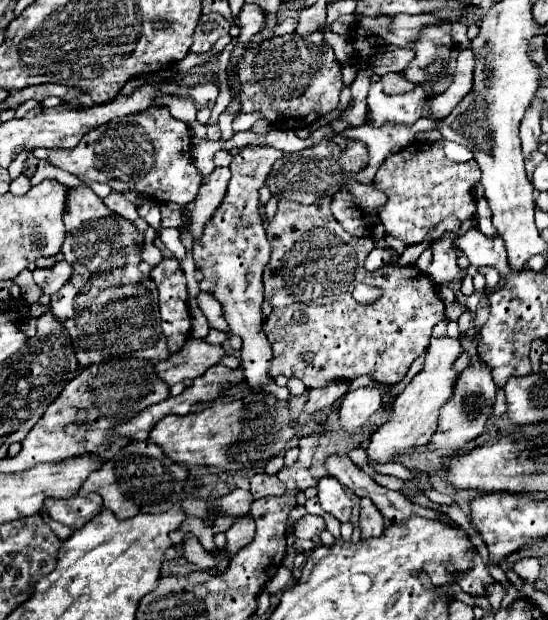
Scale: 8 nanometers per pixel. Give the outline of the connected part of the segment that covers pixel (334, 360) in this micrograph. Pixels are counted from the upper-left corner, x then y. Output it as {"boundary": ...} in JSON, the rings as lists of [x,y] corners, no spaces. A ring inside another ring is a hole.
{"boundary":[[[328,197],[316,199],[312,205],[298,205],[294,201],[280,199],[278,213],[266,227],[266,235],[272,243],[272,259],[264,269],[264,297],[272,305],[272,313],[264,321],[264,333],[274,349],[268,373],[272,377],[298,377],[308,389],[326,387],[334,379],[352,381],[362,375],[368,375],[384,385],[394,385],[404,379],[412,361],[428,347],[432,327],[446,317],[444,305],[436,295],[434,283],[416,267],[387,265],[368,273],[364,269],[364,257],[374,249],[372,237],[364,235],[364,239],[354,239],[354,235],[348,235],[340,223],[332,219],[328,203]],[[358,283],[378,287],[384,293],[378,301],[360,305],[352,297]],[[276,293],[278,297],[292,297],[292,301],[272,301]],[[306,353],[312,353],[314,357],[306,361]]]}

